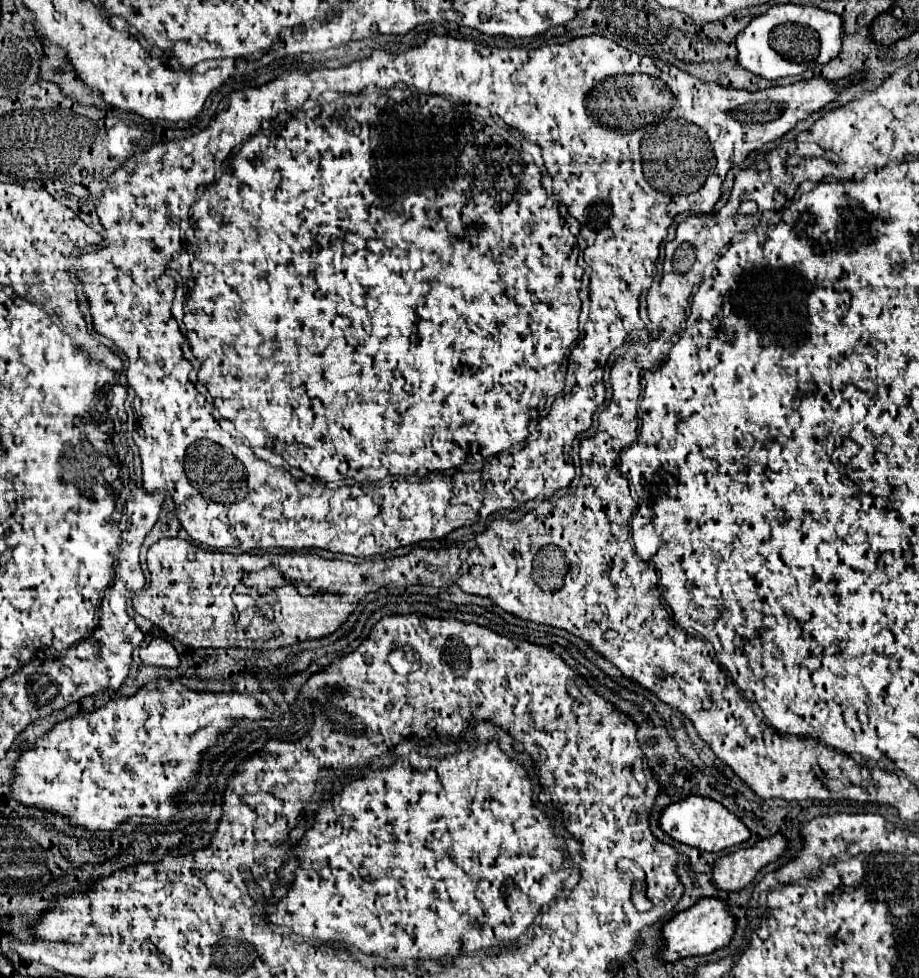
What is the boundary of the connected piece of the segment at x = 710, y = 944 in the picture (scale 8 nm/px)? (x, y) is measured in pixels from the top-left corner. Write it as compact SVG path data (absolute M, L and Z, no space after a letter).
M701 898L691 906L691 910L683 910L675 914L665 926L663 926L663 938L667 946L659 954L659 958L667 962L675 962L687 956L699 956L699 954L711 954L715 950L725 948L737 930L737 918L731 912L731 906L721 898Z

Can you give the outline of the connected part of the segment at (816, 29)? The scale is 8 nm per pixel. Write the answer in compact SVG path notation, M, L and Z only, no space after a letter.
M781 4L771 6L767 14L755 16L745 30L735 38L737 62L755 76L767 80L797 76L817 66L827 64L841 50L841 24L843 20L827 10L813 6Z

